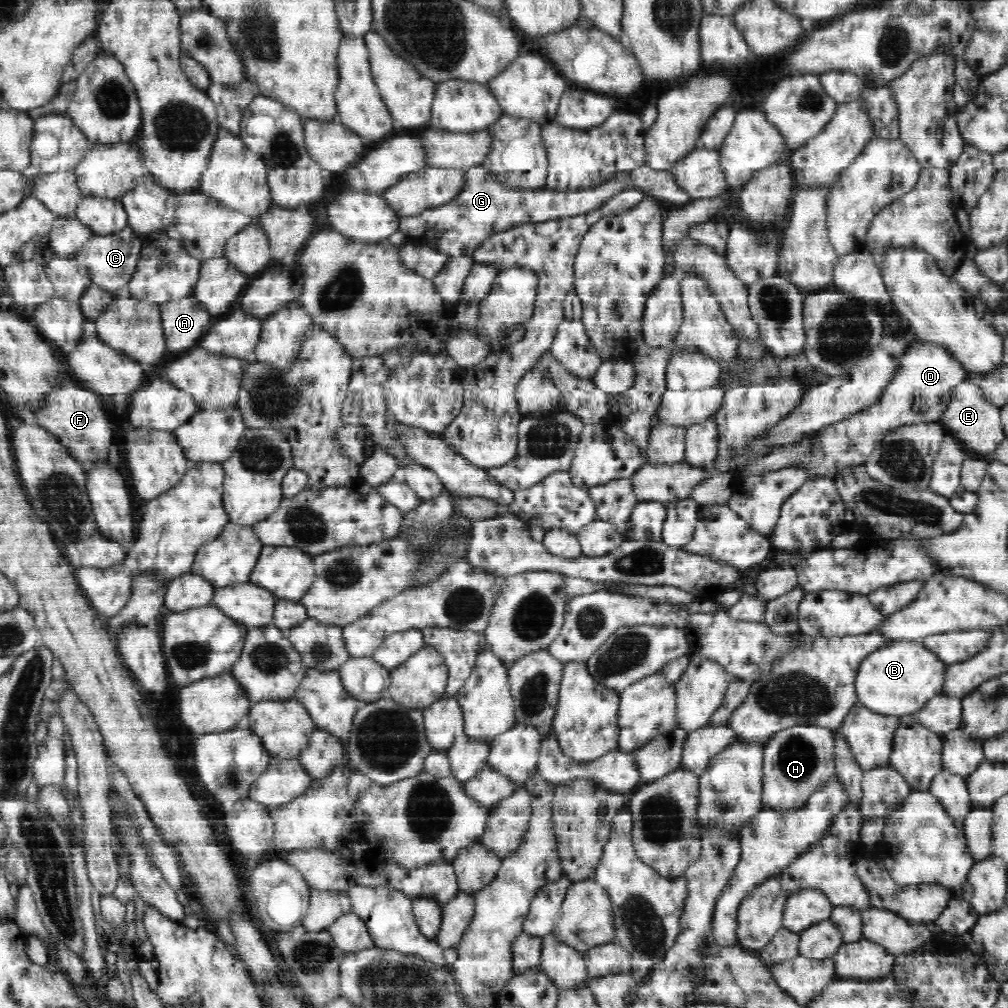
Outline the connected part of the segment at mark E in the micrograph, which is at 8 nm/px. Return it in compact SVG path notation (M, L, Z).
M964 379L951 391L950 402L938 422L942 422L944 428L950 430L950 434L956 437L965 449L978 453L990 454L998 448L998 445L1006 437L1001 423L1000 409L994 403L986 400L981 387Z

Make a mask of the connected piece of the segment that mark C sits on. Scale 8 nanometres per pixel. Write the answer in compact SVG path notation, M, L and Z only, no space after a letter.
M126 226L119 232L106 235L93 235L89 242L80 250L74 258L87 269L91 282L108 292L116 292L126 283L137 270L141 258L142 237L133 232L130 226Z

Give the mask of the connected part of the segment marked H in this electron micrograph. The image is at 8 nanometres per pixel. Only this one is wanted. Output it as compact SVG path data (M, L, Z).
M797 725L774 733L765 746L763 758L763 804L780 812L803 807L835 770L835 734L818 725Z

